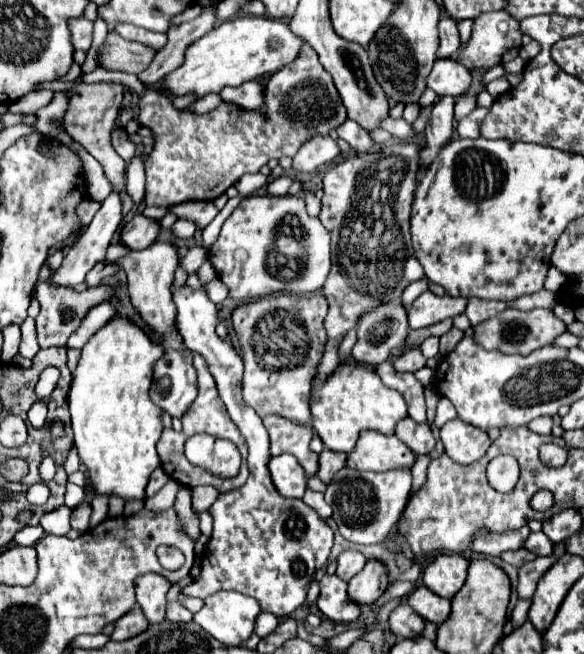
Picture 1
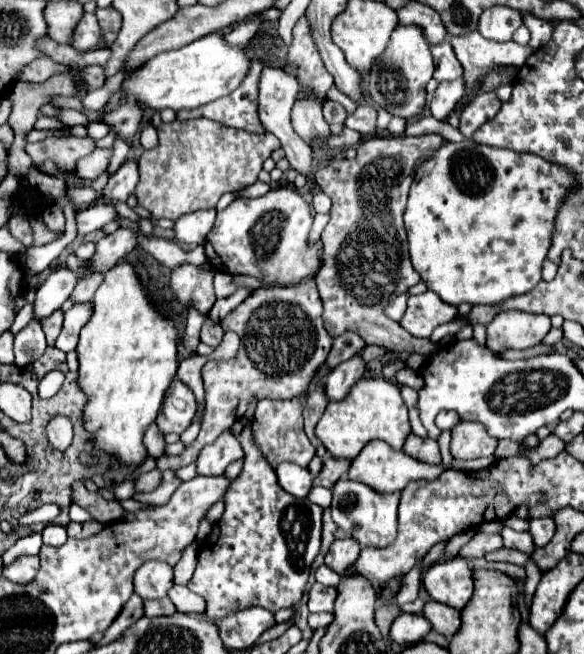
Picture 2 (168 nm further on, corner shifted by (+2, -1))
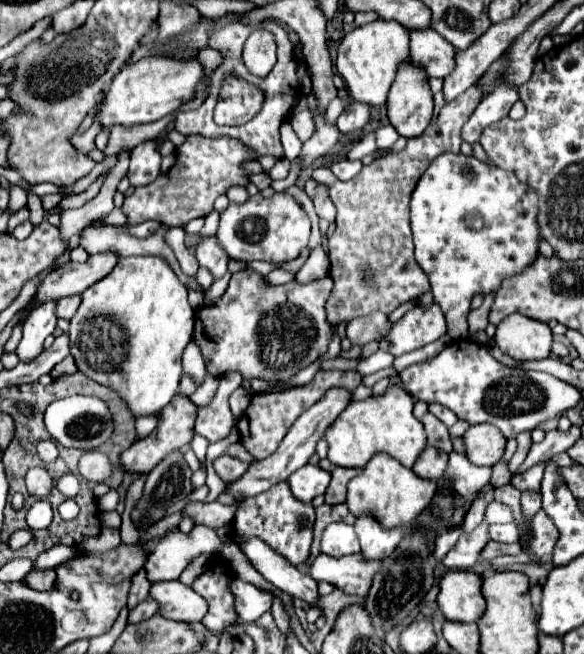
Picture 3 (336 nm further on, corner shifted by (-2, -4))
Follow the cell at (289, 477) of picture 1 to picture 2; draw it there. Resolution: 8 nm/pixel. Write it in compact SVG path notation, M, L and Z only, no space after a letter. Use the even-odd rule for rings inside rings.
M283 462L275 468L277 478L279 478L279 486L289 492L291 496L297 498L305 498L313 486L313 476L309 474L307 468L291 464L291 462Z

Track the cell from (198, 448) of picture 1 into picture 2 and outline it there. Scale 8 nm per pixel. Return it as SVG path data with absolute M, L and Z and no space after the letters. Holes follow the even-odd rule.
M307 278L297 286L263 286L255 290L227 314L221 326L223 330L233 330L239 334L239 352L227 362L211 360L203 366L207 408L201 422L201 432L193 444L185 446L177 460L161 456L157 460L157 468L161 472L177 470L179 466L195 462L199 450L215 442L225 428L231 428L231 424L247 412L253 398L291 400L307 396L311 380L323 366L333 346L333 340L321 322L321 296L313 278Z

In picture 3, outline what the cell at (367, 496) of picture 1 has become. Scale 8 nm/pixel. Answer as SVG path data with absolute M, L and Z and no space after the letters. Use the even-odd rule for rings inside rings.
M363 515L355 521L355 533L361 541L361 555L365 559L385 559L393 553L393 549L405 537L405 533L409 533L409 525L385 531L373 517Z

